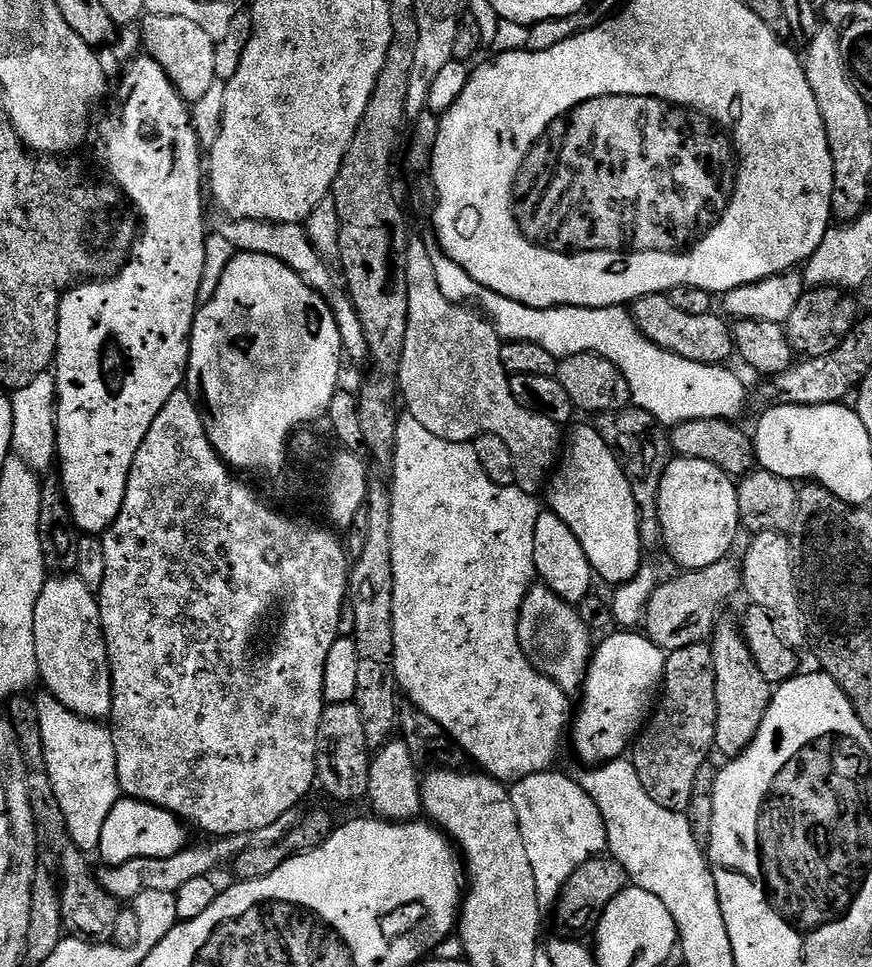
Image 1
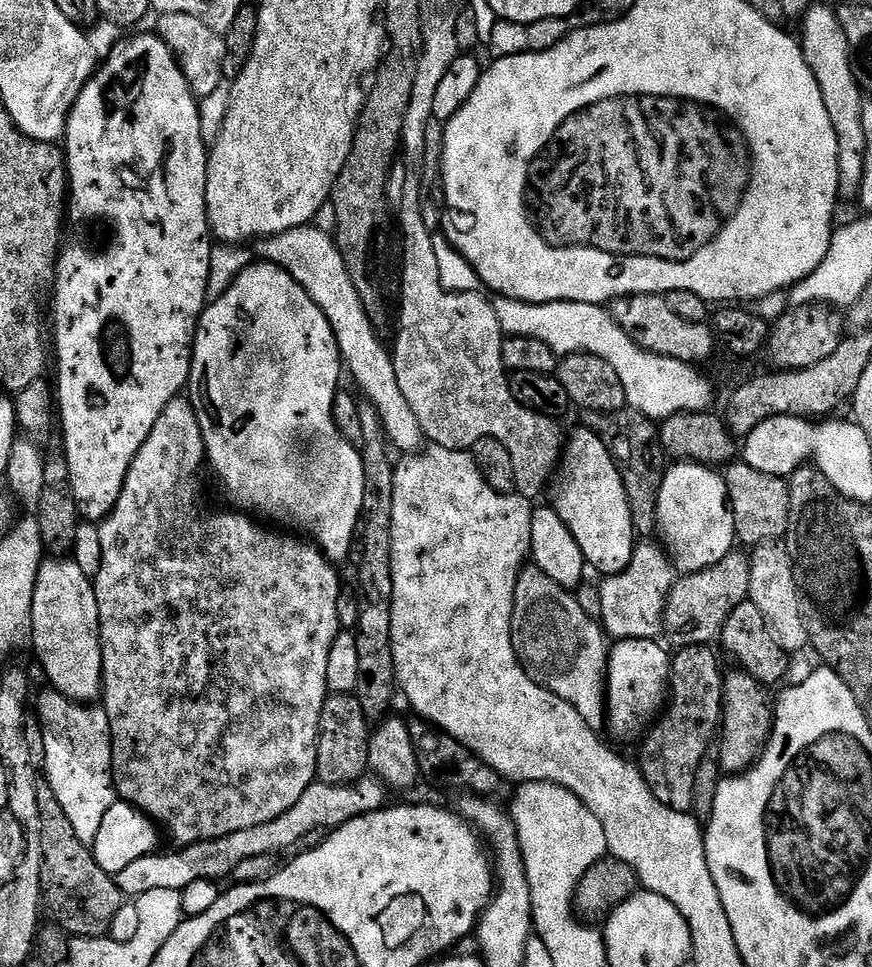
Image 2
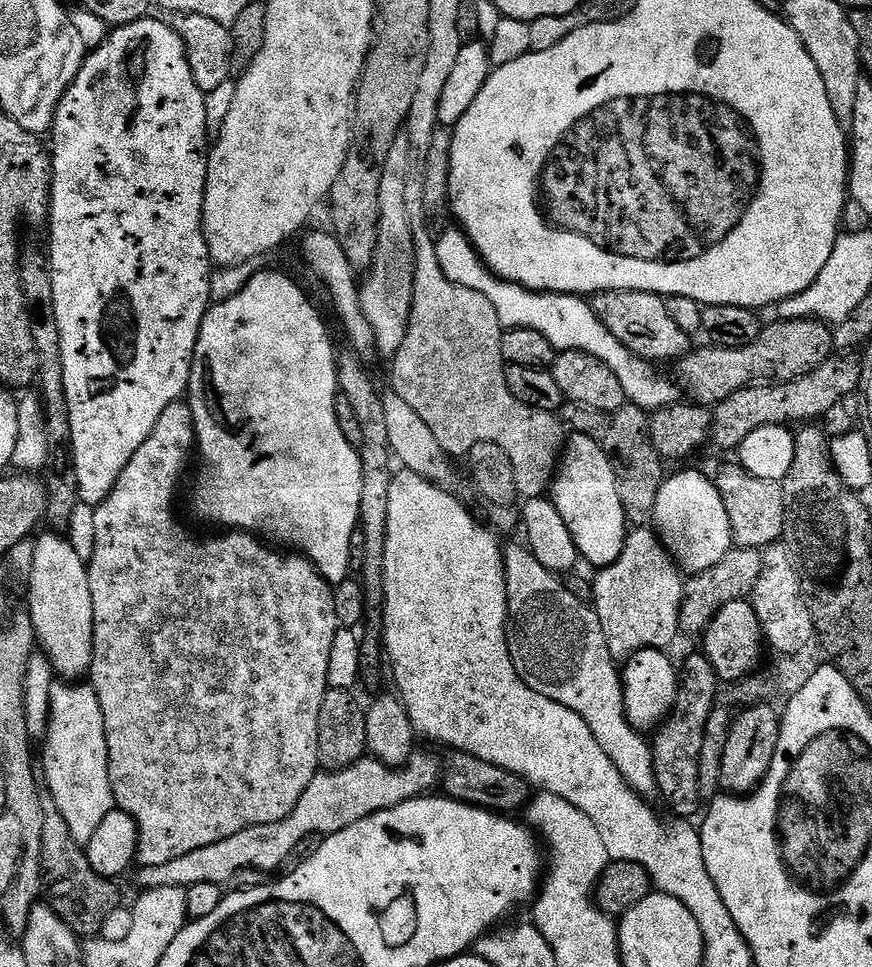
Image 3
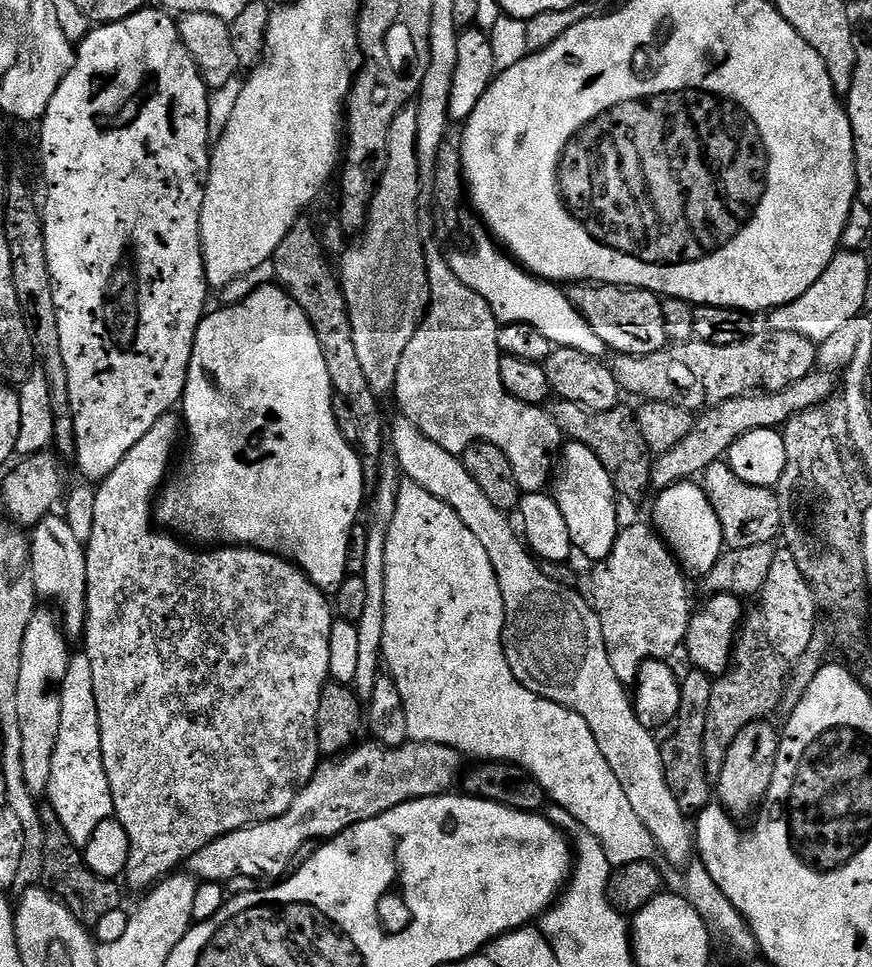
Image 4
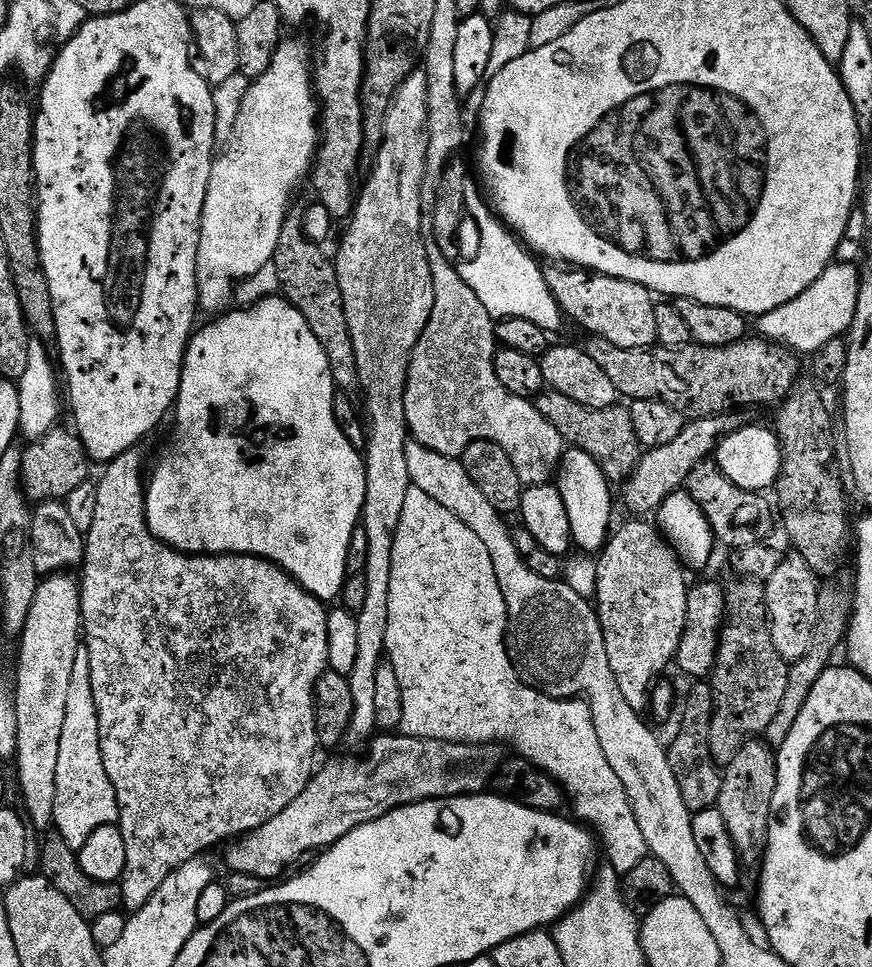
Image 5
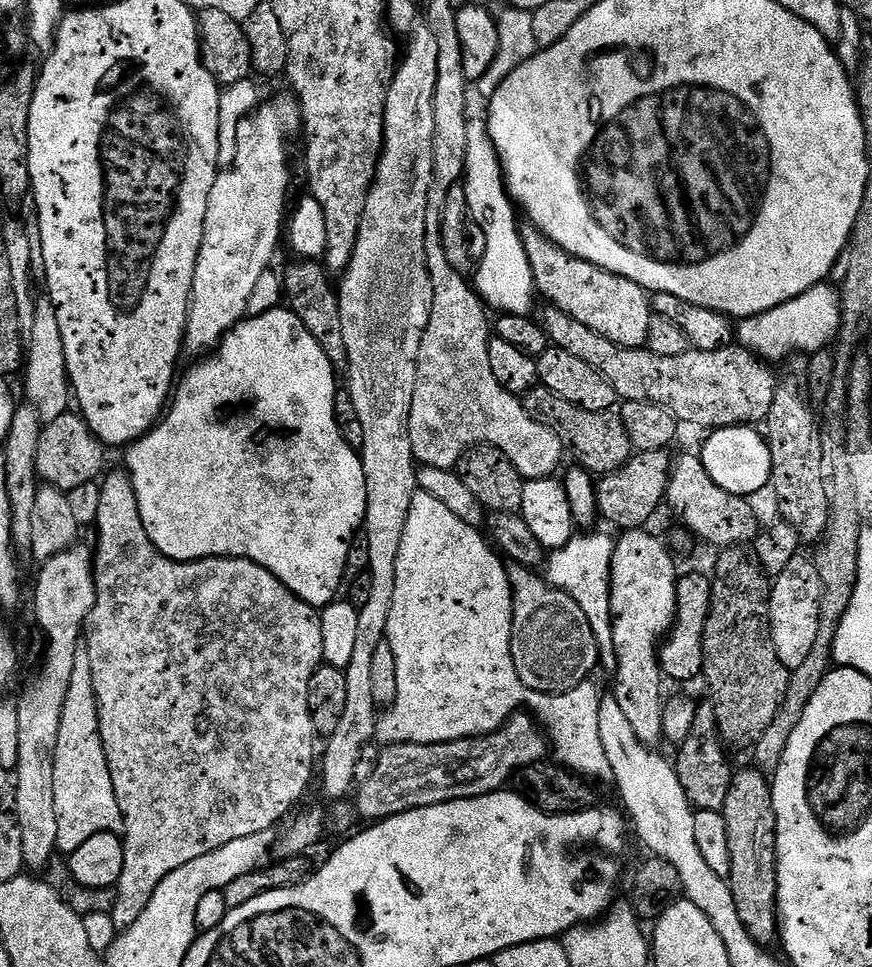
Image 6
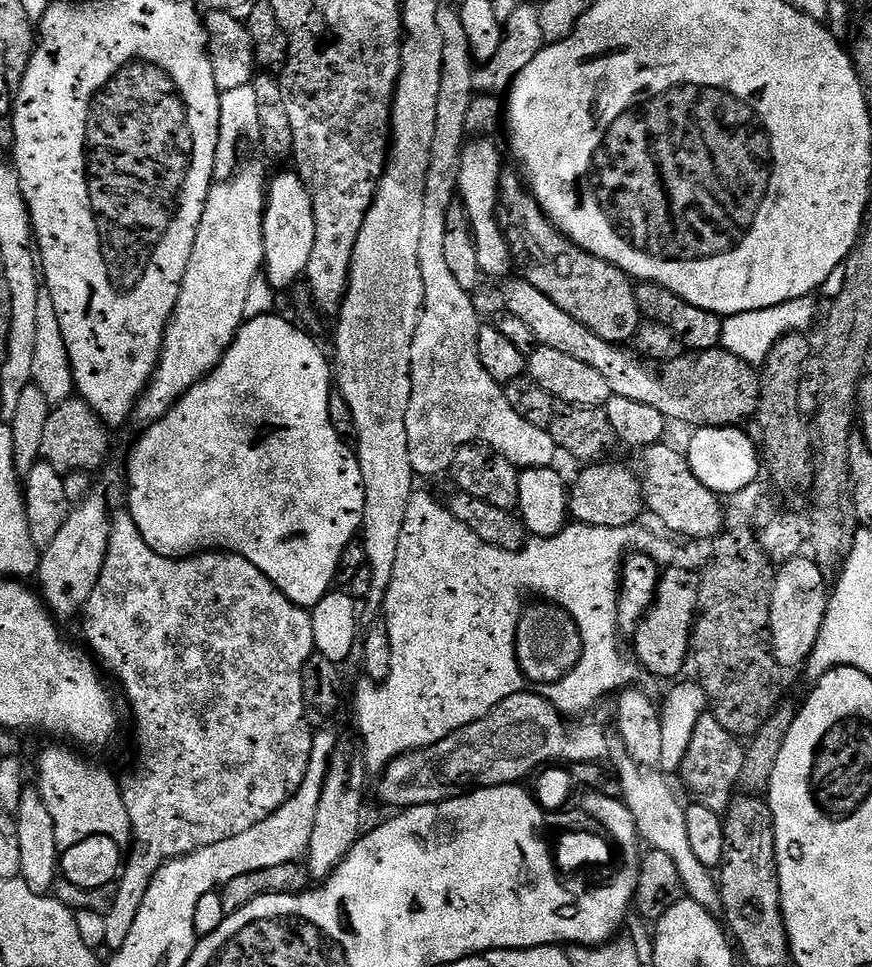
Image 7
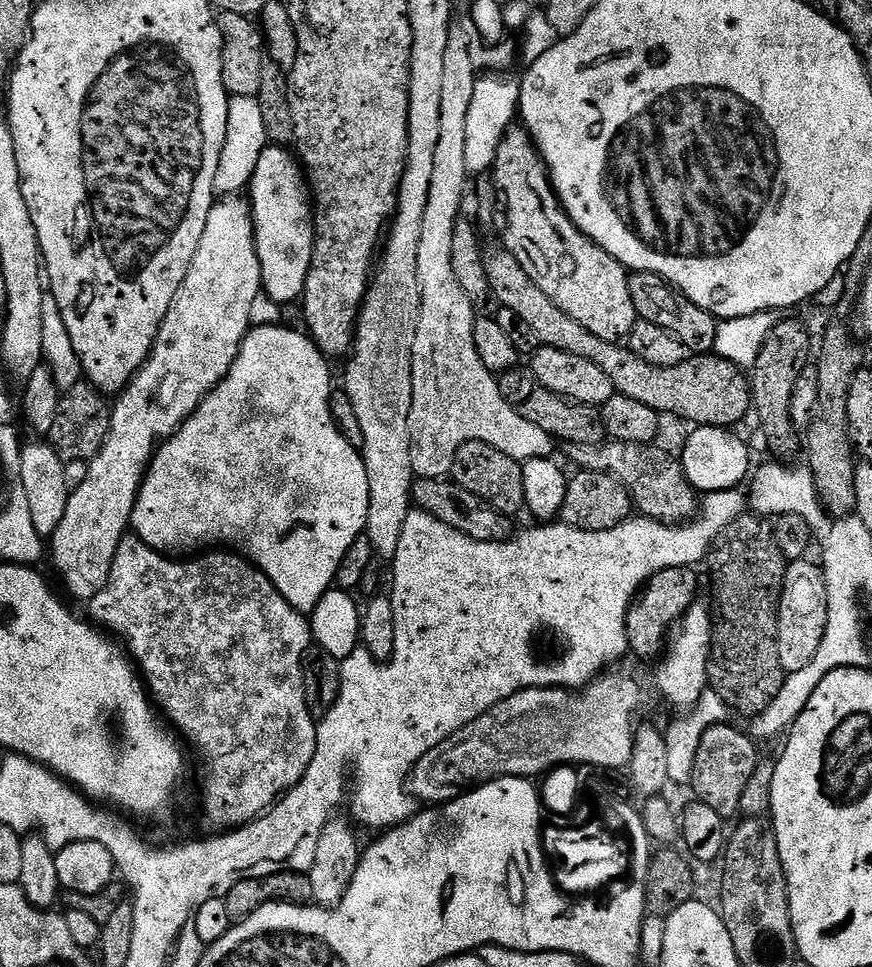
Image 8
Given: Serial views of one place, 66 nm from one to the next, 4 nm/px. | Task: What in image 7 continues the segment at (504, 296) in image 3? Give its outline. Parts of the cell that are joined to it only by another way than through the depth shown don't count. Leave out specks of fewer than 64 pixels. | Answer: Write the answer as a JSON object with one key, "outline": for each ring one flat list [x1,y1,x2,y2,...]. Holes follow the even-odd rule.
{"outline":[[476,138,473,142,465,143,464,153,462,154,462,162,460,163,460,186,459,195,462,202,468,208,468,217,472,223,472,233,476,239,476,253,478,254,478,266,481,273,485,277,488,276,504,276,511,268,514,268,514,257,509,249,506,239,505,229,500,228,500,224,496,221,496,203,500,200,500,152,491,144,490,141,484,140,488,138]]}

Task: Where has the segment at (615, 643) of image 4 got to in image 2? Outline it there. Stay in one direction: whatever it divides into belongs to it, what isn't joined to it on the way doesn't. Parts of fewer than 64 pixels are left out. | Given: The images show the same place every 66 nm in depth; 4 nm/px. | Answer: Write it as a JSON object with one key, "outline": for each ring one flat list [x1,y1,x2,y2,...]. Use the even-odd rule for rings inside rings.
{"outline":[[639,543,633,549,626,570,607,577,599,587,602,600,601,627,615,641,657,639,663,633,665,603,675,584,676,571,663,547,652,543]]}

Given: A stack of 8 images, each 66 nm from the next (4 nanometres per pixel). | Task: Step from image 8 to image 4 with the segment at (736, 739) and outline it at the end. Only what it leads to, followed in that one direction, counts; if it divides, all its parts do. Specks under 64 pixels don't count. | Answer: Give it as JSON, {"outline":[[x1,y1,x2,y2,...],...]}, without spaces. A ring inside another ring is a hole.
{"outline":[[688,670,688,673,683,673,680,681,682,694,680,709,667,733,668,741,666,739,663,741,660,750,670,794,674,794,678,806,685,814,698,814,714,800,714,788,706,774,702,754,702,738,706,734,706,714,710,710,712,682,713,677,707,676,704,672]]}

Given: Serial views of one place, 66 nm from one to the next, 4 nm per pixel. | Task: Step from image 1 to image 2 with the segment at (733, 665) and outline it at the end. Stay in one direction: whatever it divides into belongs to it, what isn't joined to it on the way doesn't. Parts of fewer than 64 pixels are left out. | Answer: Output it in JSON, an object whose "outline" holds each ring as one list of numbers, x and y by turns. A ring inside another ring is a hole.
{"outline":[[735,670,736,672,728,672,724,677,724,710,722,713,722,723,718,729,718,755,720,757,720,771,724,774,739,774,741,772,747,772,753,764,759,760,761,754,764,752,765,746,768,745,768,739,772,737,772,721,774,719,774,700,773,697,768,697,769,689,760,681,755,680,752,675,743,670]]}

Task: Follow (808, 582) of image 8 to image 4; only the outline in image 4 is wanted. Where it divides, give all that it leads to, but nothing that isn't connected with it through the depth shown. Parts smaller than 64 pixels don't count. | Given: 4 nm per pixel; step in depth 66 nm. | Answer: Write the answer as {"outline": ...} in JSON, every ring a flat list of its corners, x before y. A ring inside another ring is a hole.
{"outline":[[786,550,777,551,774,566,770,566,770,574,766,574,766,586,760,591,758,603,758,611,764,618,770,646,774,646,774,650,786,662,802,658,818,626,818,609,807,578,802,574,802,570,798,570,798,562,794,562,794,554]]}

